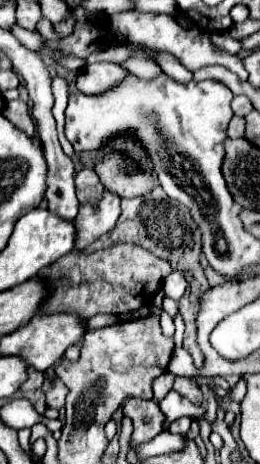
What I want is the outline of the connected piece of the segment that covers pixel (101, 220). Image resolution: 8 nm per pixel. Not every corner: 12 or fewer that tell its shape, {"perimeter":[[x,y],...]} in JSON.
{"perimeter":[[105,191],[75,217],[75,249],[83,251],[119,219],[119,197]]}

